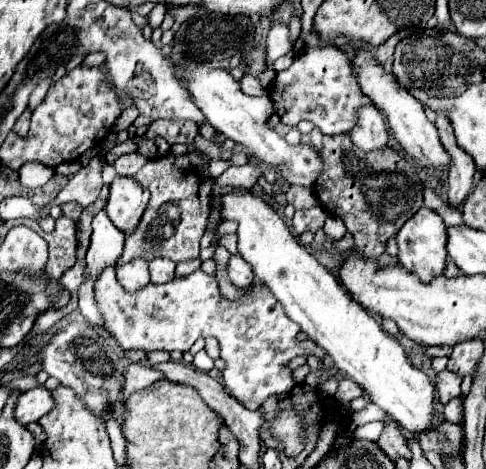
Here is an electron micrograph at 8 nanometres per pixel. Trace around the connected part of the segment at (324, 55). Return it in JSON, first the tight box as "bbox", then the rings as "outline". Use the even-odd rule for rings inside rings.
{"bbox":[270,46,372,136],"outline":[[[308,46],[290,68],[276,72],[270,100],[282,124],[296,126],[300,120],[310,120],[328,136],[350,132],[356,122],[356,110],[372,104],[358,88],[348,56],[334,46]]]}

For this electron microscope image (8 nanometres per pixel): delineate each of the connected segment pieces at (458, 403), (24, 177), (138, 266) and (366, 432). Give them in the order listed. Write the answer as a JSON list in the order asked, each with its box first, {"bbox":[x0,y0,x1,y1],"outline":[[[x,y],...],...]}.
[{"bbox":[444,398,464,424],"outline":[[[456,398],[456,400],[450,400],[446,404],[446,410],[444,410],[444,416],[448,422],[454,422],[454,424],[460,424],[462,422],[462,406],[464,406],[464,398]]]},{"bbox":[20,162,54,188],"outline":[[[28,162],[20,168],[20,184],[24,188],[40,188],[54,176],[54,170],[46,168],[40,162]]]},{"bbox":[116,258,150,292],"outline":[[[134,258],[128,264],[116,266],[116,278],[122,284],[124,290],[128,292],[136,292],[140,288],[144,288],[150,282],[148,276],[148,262],[142,258]]]},{"bbox":[354,422,384,440],"outline":[[[382,422],[364,424],[364,426],[360,426],[360,428],[354,430],[354,438],[356,438],[356,440],[378,440],[382,428],[384,428]]]}]

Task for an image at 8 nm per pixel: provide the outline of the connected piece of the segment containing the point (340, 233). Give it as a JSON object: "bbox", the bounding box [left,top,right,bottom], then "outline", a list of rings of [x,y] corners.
{"bbox":[324,216,346,240],"outline":[[[328,216],[326,224],[324,224],[324,232],[328,236],[332,236],[334,240],[340,240],[346,234],[346,226],[344,226],[344,222],[338,216]]]}

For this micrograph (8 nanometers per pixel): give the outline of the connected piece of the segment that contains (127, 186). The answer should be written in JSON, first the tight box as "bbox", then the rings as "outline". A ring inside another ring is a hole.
{"bbox":[106,178,150,234],"outline":[[[116,178],[110,184],[110,198],[106,204],[106,214],[118,230],[132,234],[142,220],[144,208],[150,200],[150,192],[140,186],[134,178]]]}

